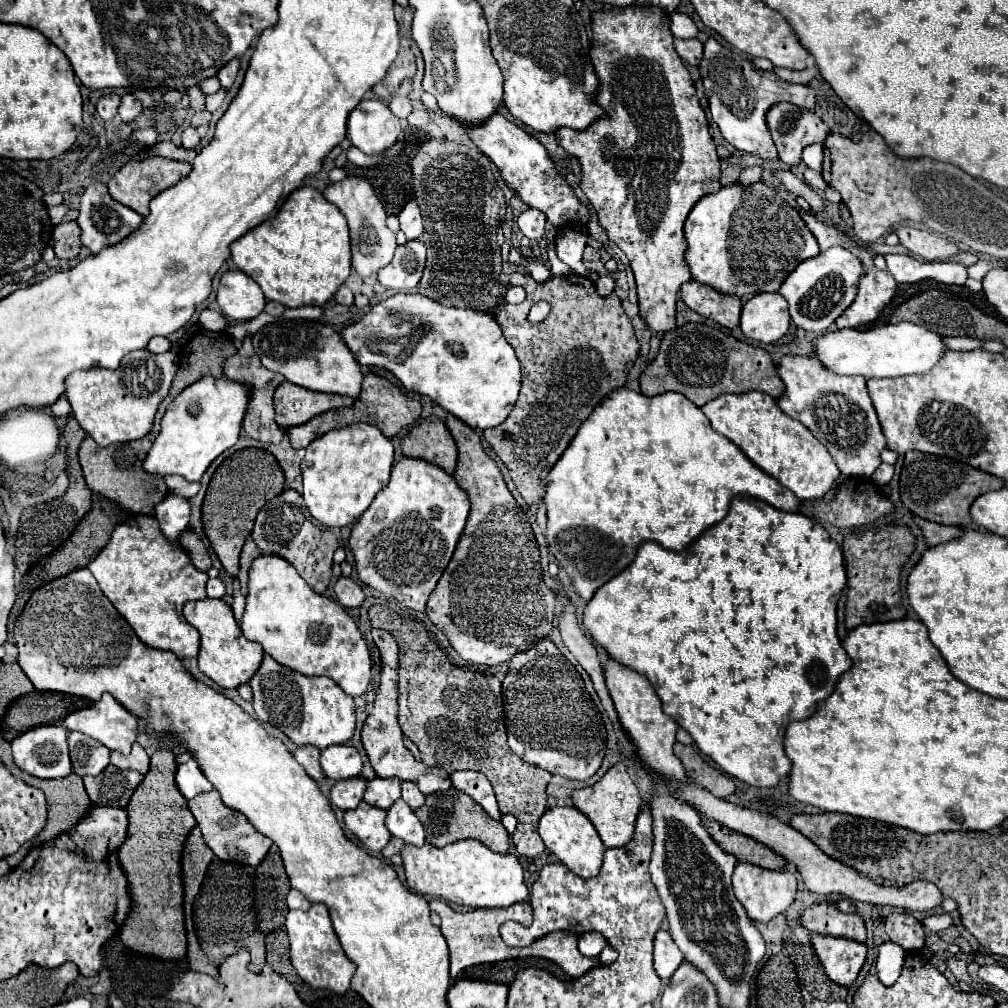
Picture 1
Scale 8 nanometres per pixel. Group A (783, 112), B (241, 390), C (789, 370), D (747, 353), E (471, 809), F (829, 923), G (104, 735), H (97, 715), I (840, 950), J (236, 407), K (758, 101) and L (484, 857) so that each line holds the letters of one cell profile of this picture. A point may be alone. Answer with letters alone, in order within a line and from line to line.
A
B J
C
D
E
F
G H
I
K
L

